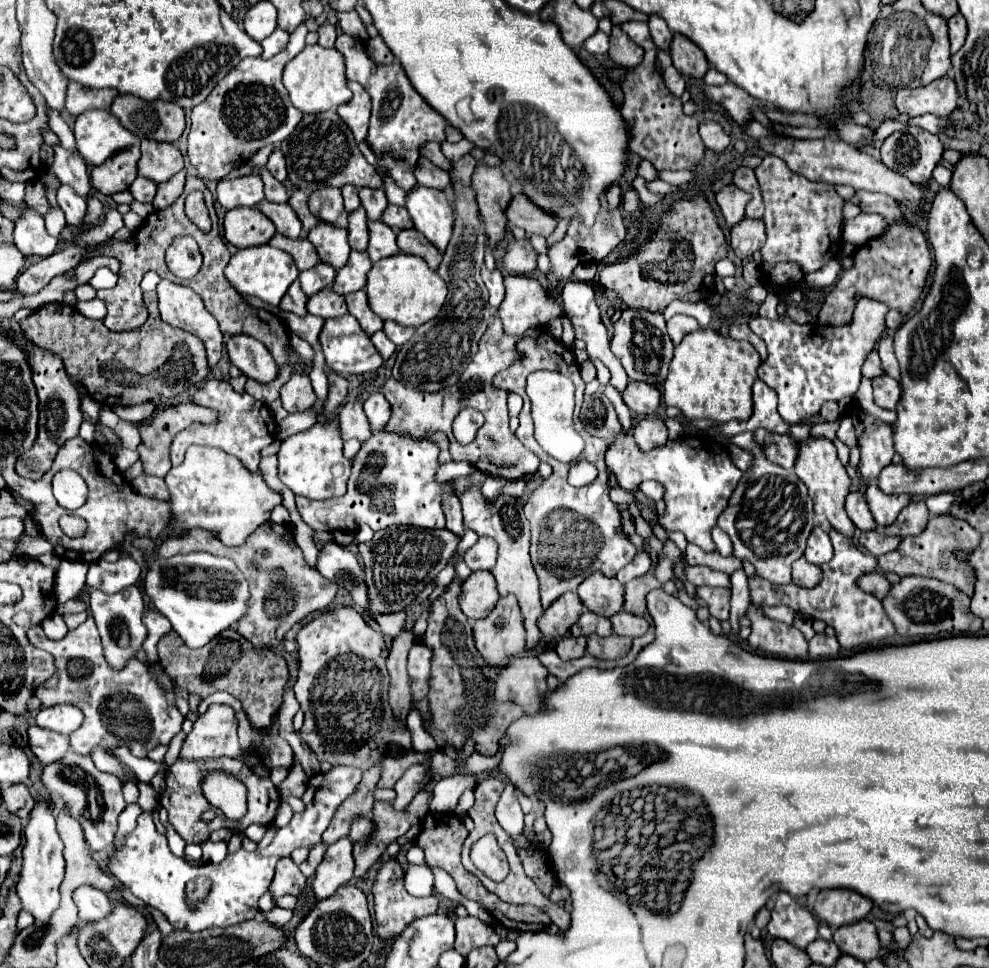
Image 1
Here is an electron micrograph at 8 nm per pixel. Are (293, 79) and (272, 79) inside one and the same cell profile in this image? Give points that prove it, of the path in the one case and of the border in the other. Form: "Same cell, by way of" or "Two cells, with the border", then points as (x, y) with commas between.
Two cells, with the border (305, 45), (304, 49), (286, 64), (282, 76), (292, 104), (305, 115)

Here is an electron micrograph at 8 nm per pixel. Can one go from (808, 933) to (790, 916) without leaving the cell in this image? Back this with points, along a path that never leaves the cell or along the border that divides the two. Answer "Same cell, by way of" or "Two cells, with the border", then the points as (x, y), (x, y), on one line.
Same cell, by way of (805, 936)

